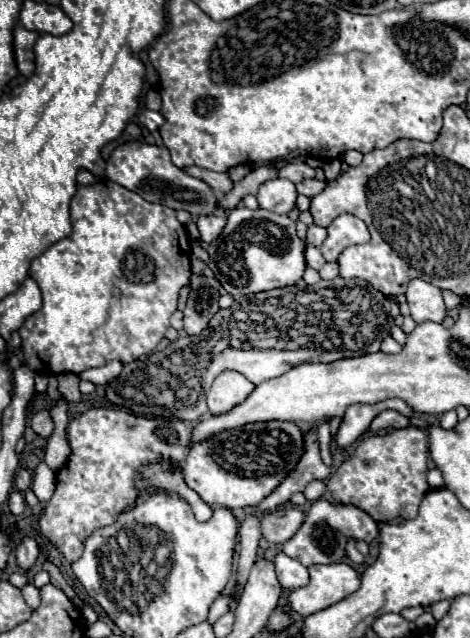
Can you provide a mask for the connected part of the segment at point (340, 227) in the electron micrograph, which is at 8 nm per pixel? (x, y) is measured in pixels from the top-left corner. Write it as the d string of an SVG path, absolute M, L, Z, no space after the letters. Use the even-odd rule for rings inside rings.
M349 213L339 215L329 227L327 227L329 235L325 239L325 243L321 245L321 253L325 257L325 261L337 261L337 257L341 255L343 249L347 249L349 245L361 245L369 241L369 229L367 225Z

